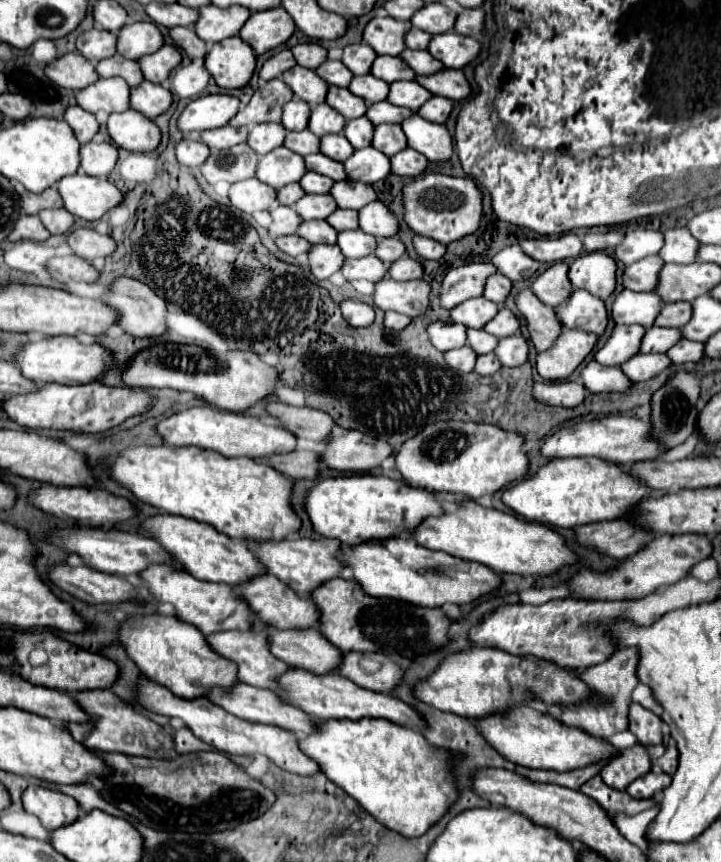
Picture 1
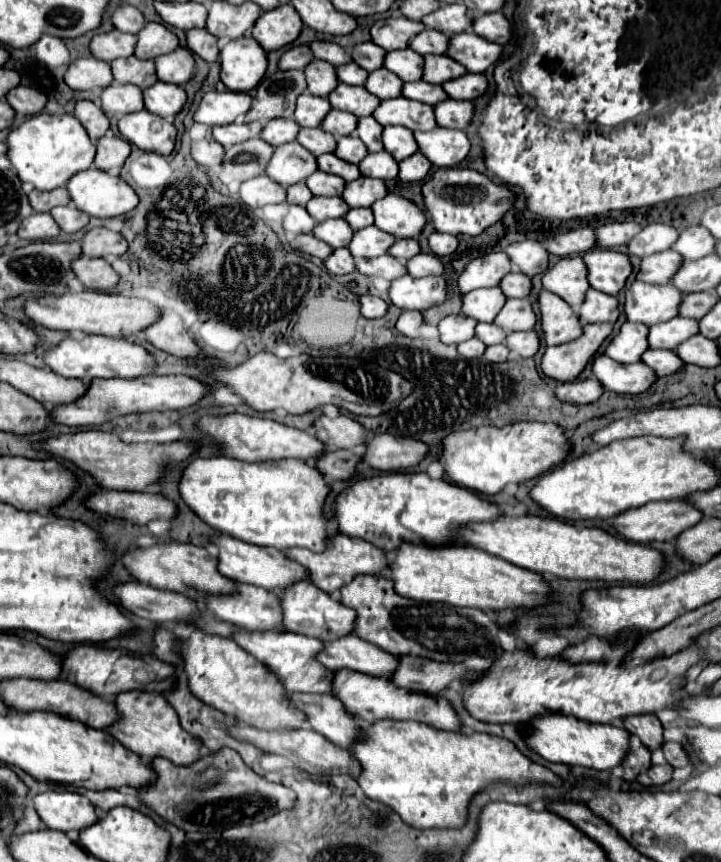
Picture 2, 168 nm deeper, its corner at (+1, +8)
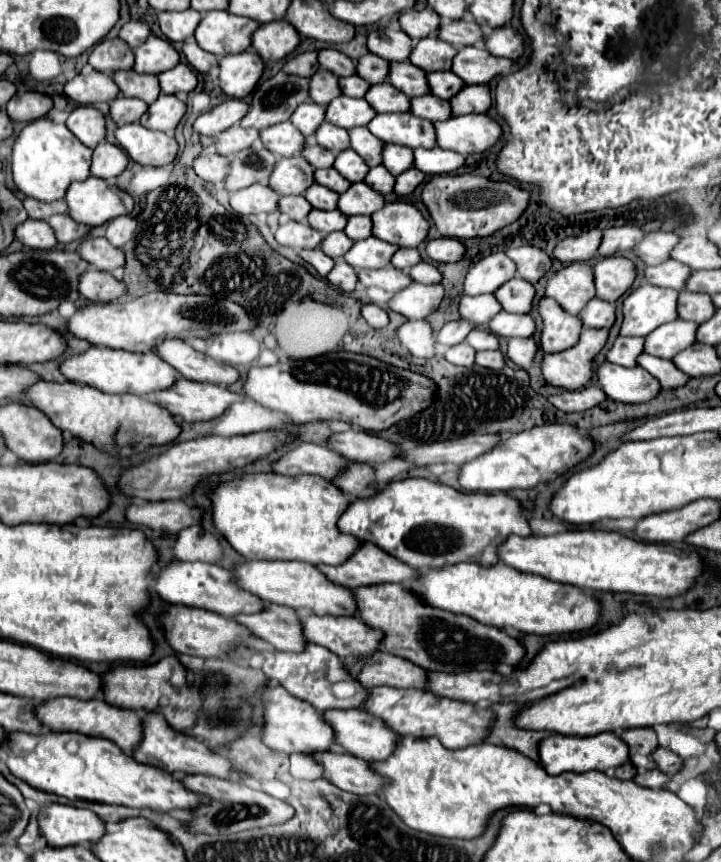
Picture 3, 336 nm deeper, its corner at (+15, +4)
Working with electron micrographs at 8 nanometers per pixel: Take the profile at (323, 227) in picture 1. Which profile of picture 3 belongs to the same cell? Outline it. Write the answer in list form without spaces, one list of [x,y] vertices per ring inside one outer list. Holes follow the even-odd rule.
[[[332,232],[322,242],[322,252],[330,258],[340,258],[352,248],[352,240],[344,232]]]

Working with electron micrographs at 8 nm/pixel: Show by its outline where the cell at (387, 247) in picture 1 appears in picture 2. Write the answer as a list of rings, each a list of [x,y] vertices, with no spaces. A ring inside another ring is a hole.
[[[406,238],[406,240],[396,240],[394,246],[390,246],[388,254],[398,258],[398,260],[408,260],[412,256],[416,256],[420,252],[420,246],[414,238]]]

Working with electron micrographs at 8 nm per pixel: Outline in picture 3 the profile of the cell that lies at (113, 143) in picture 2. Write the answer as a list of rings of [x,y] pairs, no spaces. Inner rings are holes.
[[[100,142],[94,148],[92,156],[92,174],[96,178],[104,180],[116,180],[128,166],[128,156],[120,146],[114,146],[110,142]]]

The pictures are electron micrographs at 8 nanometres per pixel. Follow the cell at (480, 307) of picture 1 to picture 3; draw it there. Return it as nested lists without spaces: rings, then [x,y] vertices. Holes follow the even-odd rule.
[[[494,294],[480,296],[462,296],[460,300],[460,316],[474,326],[488,326],[488,322],[502,310],[500,302]]]

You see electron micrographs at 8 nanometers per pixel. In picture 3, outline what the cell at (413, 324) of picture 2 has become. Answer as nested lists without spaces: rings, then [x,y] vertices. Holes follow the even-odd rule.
[[[408,320],[398,330],[402,346],[416,358],[432,358],[436,354],[436,338],[426,320]]]

